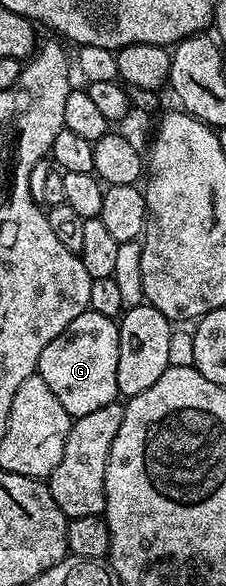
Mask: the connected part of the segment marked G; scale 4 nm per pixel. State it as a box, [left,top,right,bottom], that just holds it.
[36,311,119,419]

